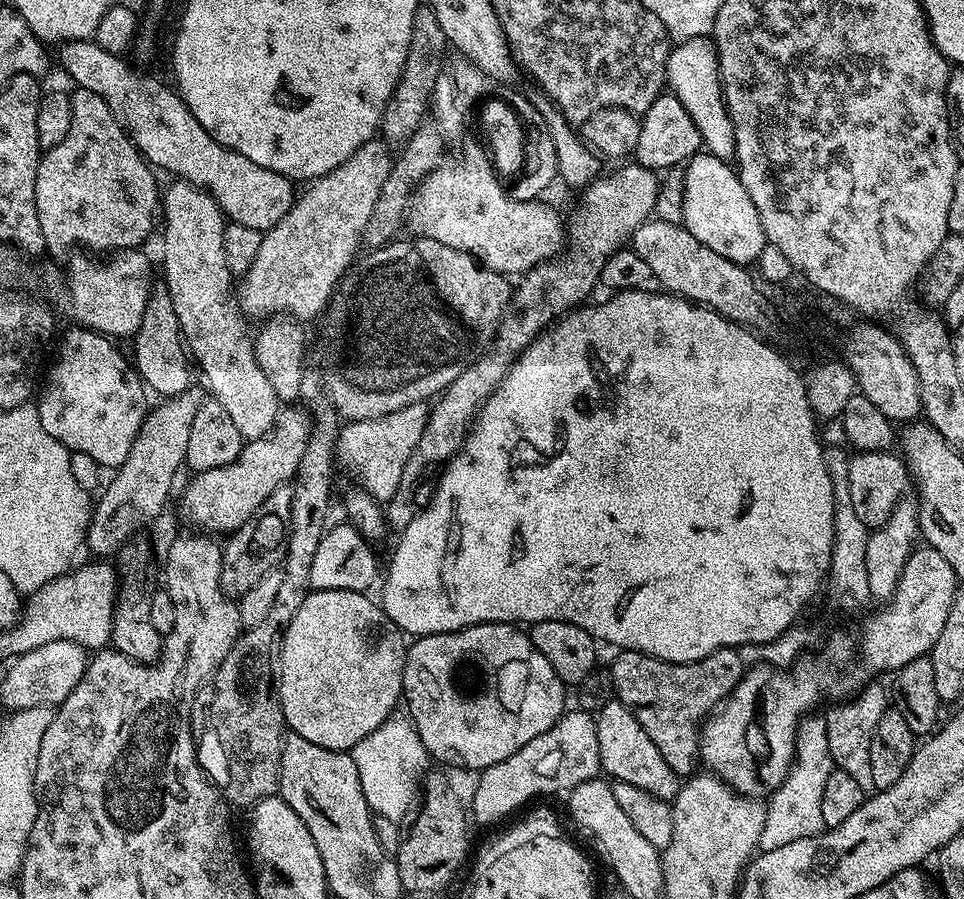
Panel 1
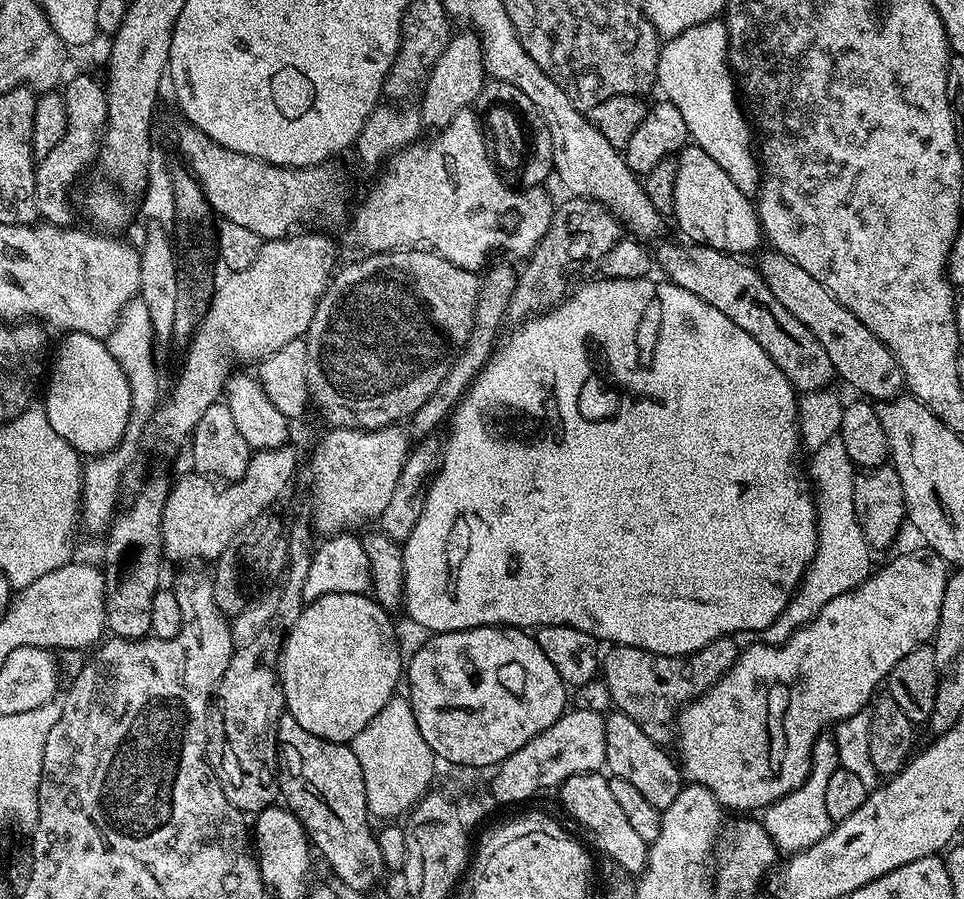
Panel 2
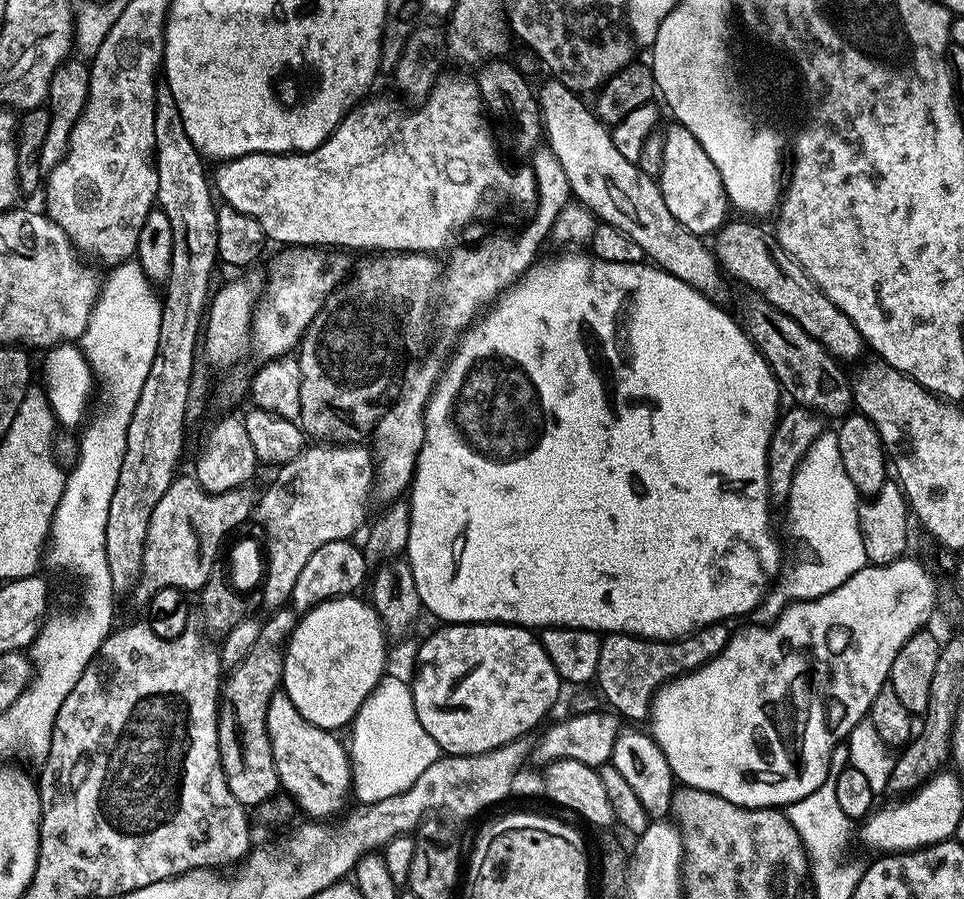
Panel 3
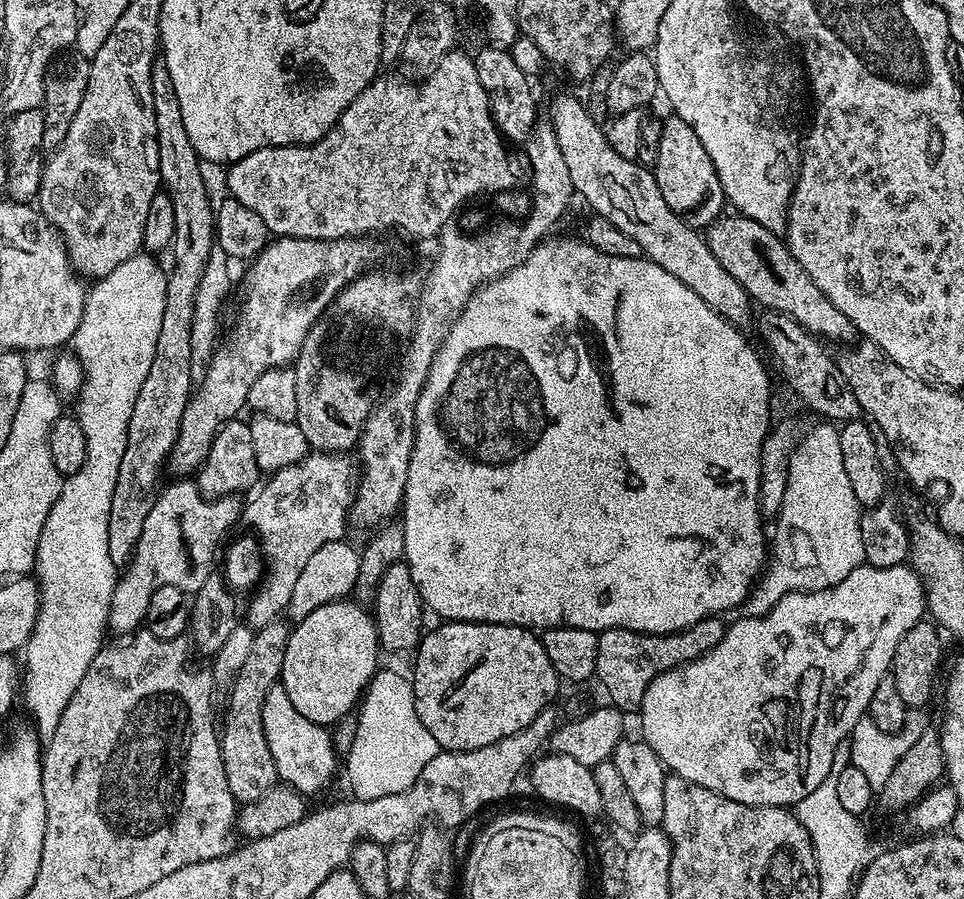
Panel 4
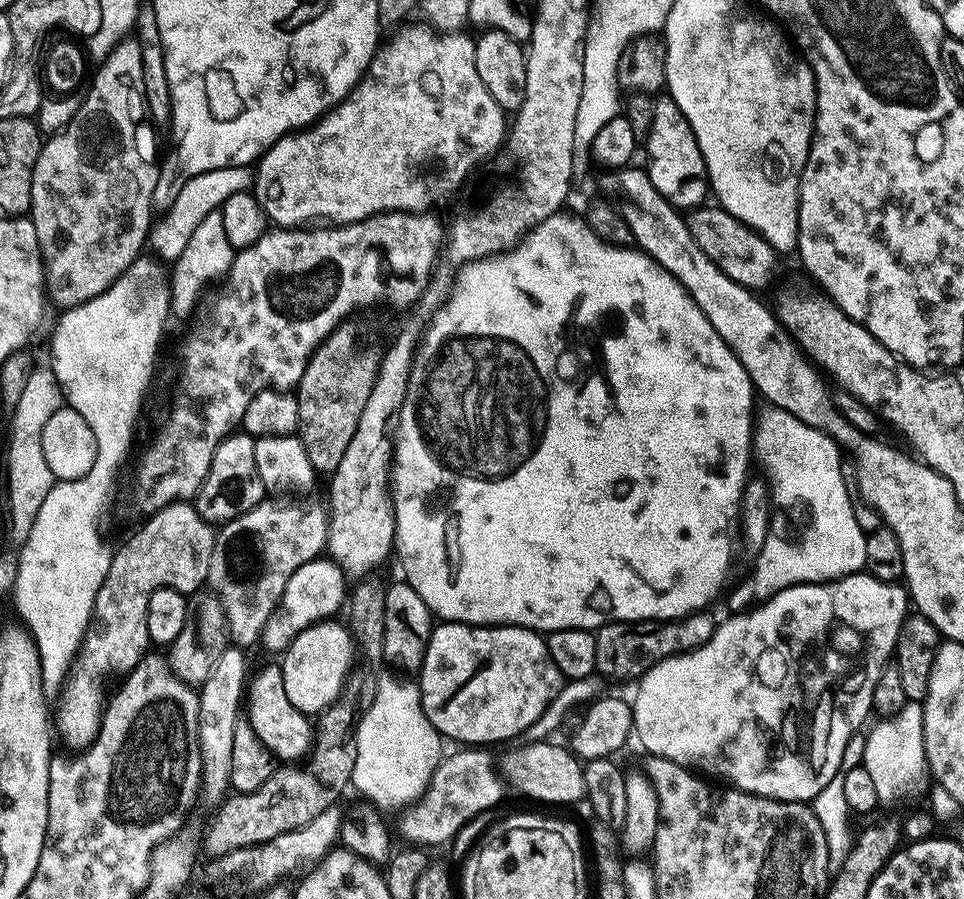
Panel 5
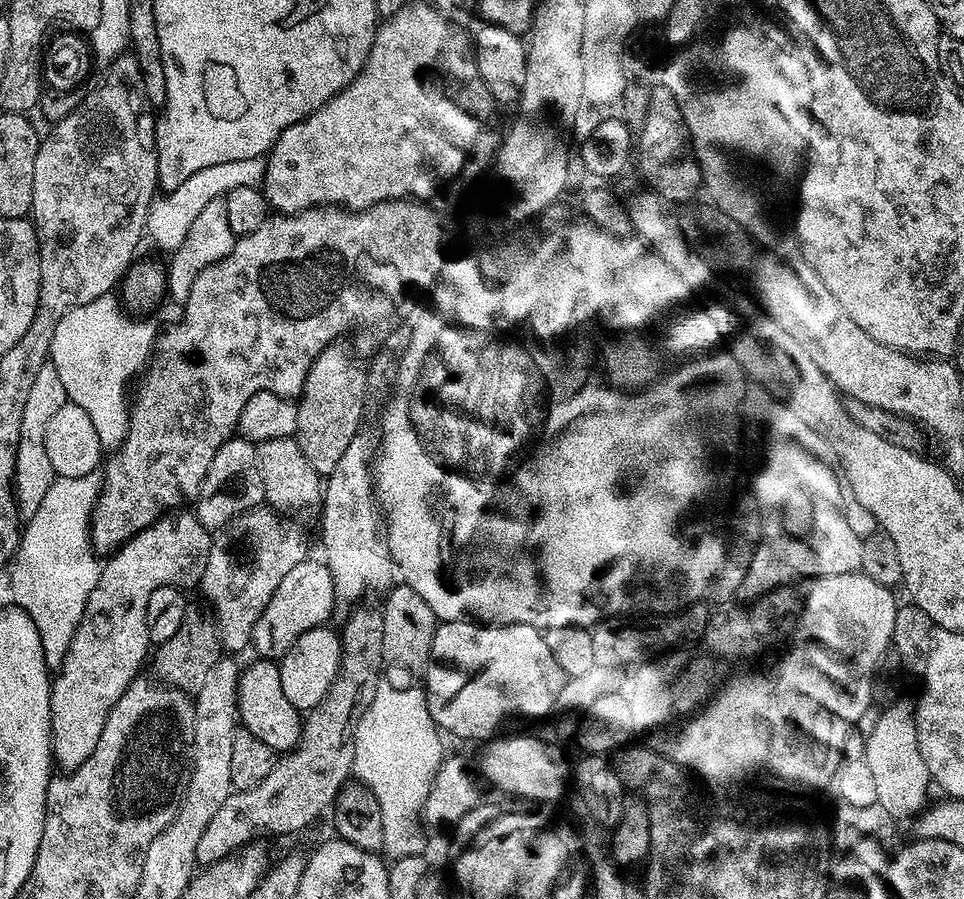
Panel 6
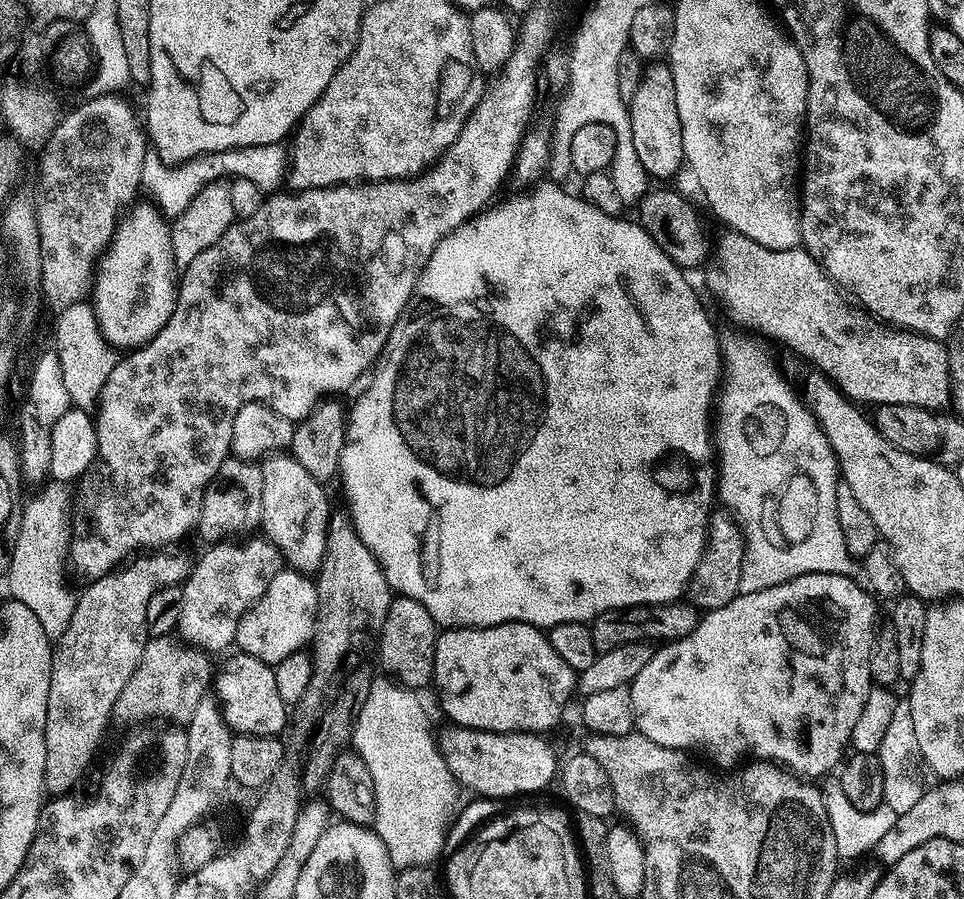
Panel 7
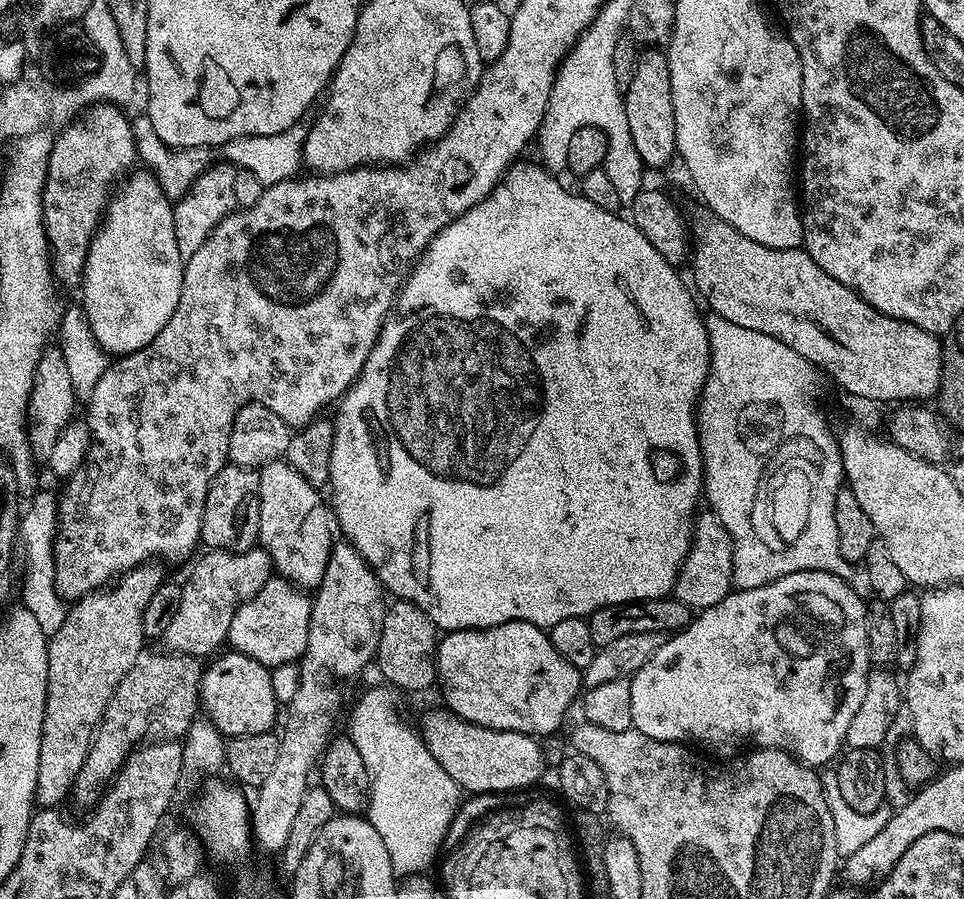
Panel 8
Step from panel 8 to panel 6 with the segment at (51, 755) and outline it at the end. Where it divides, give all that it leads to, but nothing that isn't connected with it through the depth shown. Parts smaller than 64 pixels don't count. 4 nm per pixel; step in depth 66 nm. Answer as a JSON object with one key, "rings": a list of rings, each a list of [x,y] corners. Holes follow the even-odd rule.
{"rings":[[[180,510],[161,516],[103,561],[98,586],[86,602],[82,622],[50,680],[52,758],[57,769],[70,773],[94,754],[108,711],[141,675],[144,659],[149,659],[146,602],[150,594],[158,586],[195,589],[206,570],[206,558],[210,558],[212,537],[195,514]]]}

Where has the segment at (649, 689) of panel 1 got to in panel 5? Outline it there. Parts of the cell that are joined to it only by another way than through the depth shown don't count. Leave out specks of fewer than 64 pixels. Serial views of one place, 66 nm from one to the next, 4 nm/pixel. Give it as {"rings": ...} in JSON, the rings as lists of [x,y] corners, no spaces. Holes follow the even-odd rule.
{"rings":[[[711,611],[691,612],[688,616],[683,616],[680,620],[642,620],[639,622],[629,622],[618,620],[611,624],[604,624],[595,629],[596,637],[596,672],[599,675],[609,676],[612,680],[632,680],[639,681],[658,662],[662,662],[671,656],[680,656],[684,652],[693,652],[698,646],[706,646],[714,634],[718,620],[711,616]]]}

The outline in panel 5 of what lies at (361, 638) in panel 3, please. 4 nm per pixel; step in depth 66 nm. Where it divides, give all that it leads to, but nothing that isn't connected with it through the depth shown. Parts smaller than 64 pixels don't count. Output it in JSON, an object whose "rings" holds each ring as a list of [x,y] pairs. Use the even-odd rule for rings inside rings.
{"rings":[[[329,618],[299,632],[279,661],[282,682],[286,682],[286,698],[290,698],[290,702],[294,702],[296,709],[302,713],[325,712],[331,704],[339,700],[340,692],[354,667],[352,659],[355,656],[357,659],[358,649],[351,631],[343,623],[340,625],[335,624],[336,622]]]}

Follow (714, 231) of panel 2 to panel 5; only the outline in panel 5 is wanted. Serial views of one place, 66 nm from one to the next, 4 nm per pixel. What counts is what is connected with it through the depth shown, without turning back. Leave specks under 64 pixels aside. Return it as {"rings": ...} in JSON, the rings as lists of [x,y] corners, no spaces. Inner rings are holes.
{"rings":[[[671,98],[663,99],[655,101],[653,126],[646,143],[649,156],[646,171],[650,182],[654,182],[654,190],[658,190],[658,194],[662,194],[662,198],[666,198],[666,202],[670,202],[673,208],[685,210],[709,199],[708,171],[702,150],[698,150],[698,138],[694,138],[694,130],[686,114],[682,114]]]}

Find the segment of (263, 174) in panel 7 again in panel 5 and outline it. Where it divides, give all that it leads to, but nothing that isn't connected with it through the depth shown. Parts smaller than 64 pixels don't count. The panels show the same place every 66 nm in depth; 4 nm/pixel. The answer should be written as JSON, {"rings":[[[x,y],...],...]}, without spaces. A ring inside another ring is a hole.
{"rings":[[[243,167],[210,170],[185,180],[178,190],[178,198],[174,198],[174,206],[170,206],[170,210],[150,230],[150,248],[157,252],[155,255],[161,261],[177,260],[182,250],[186,250],[186,242],[190,242],[190,234],[194,234],[194,226],[198,226],[198,222],[202,222],[206,214],[217,211],[220,205],[226,202],[226,198],[230,198],[230,194],[249,191],[253,179],[253,173],[247,167]]]}

